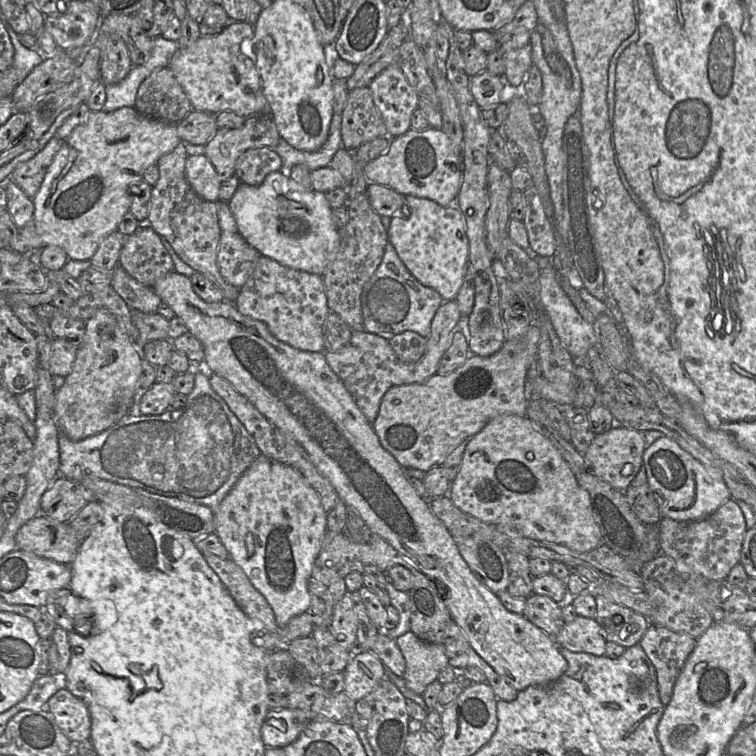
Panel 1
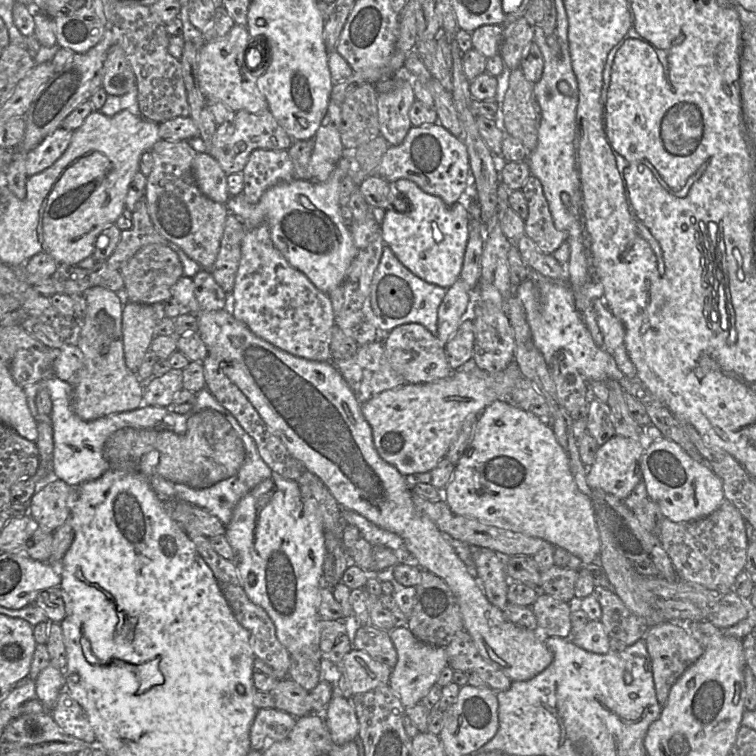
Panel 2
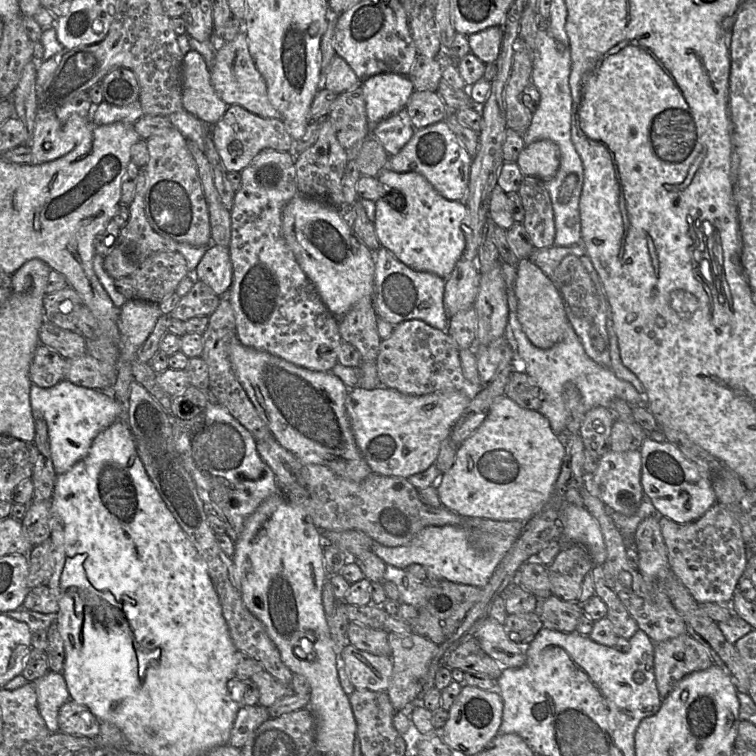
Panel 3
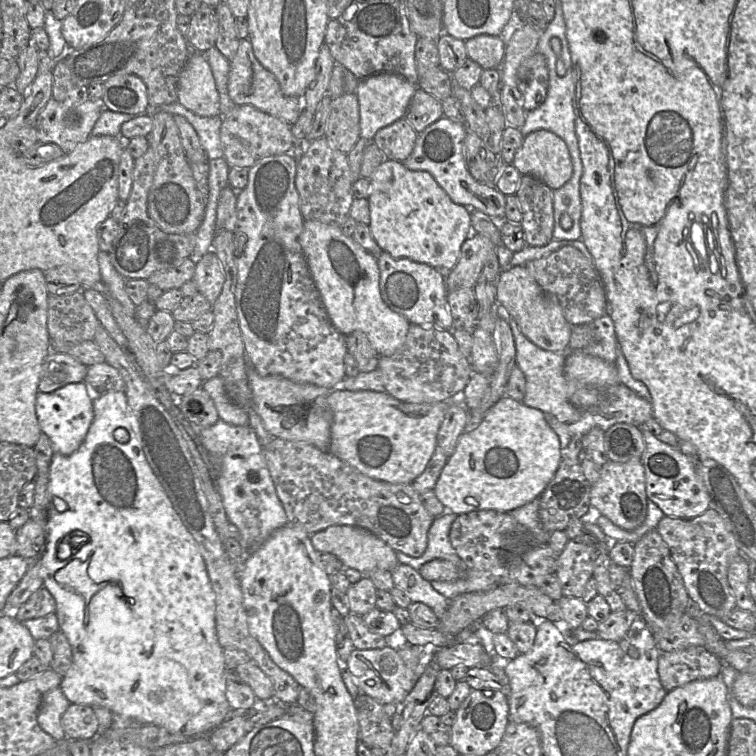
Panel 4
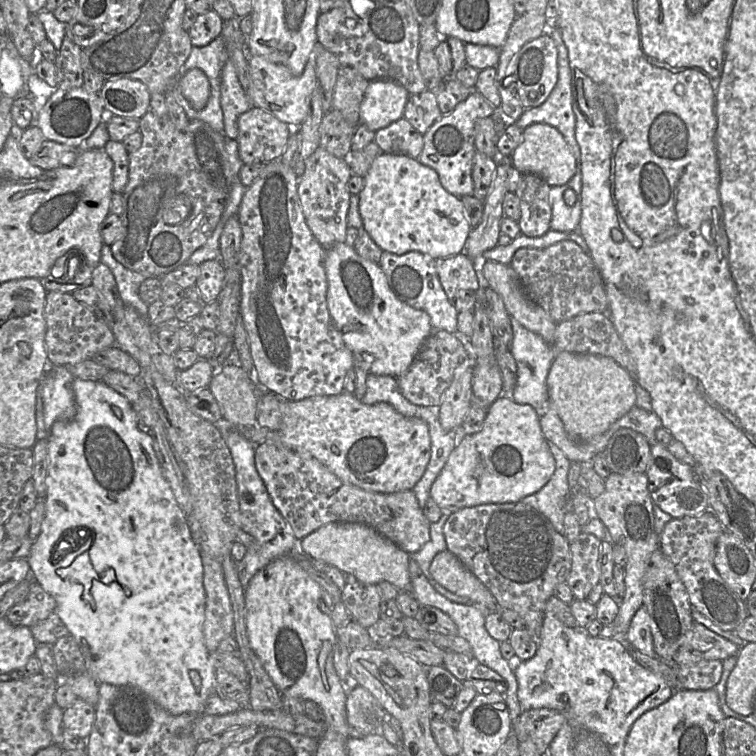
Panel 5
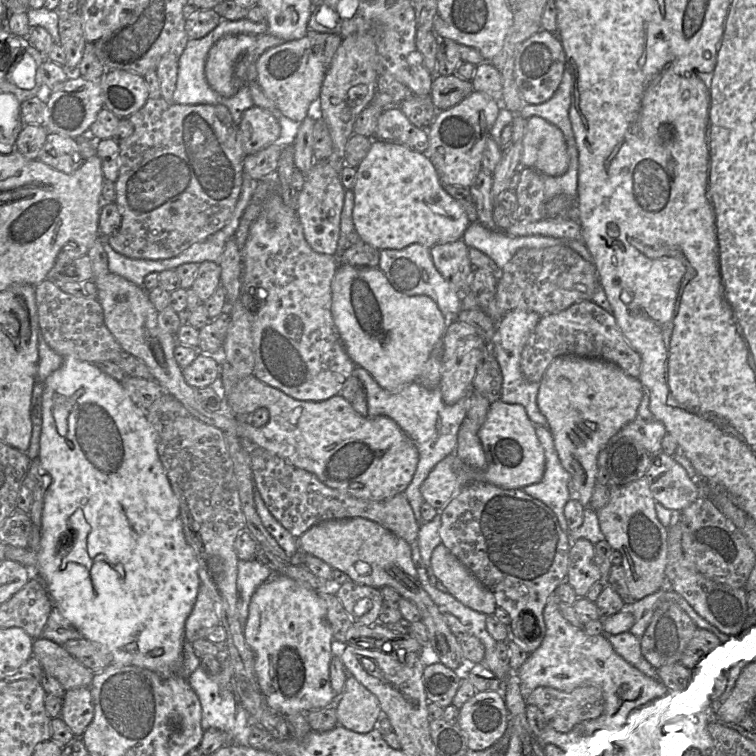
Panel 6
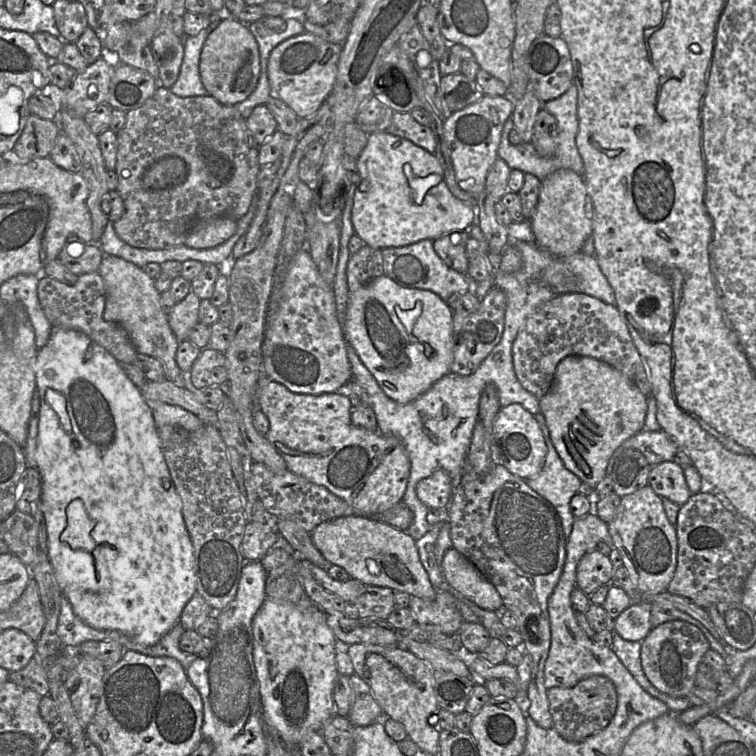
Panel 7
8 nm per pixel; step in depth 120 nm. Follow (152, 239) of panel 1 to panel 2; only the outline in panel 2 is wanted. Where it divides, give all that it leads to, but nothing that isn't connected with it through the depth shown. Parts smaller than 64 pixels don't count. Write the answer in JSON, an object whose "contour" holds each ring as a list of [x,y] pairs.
{"contour":[[[161,244],[144,246],[123,263],[119,271],[124,279],[124,296],[127,301],[150,305],[169,300],[172,297],[172,287],[183,276],[179,256],[168,246]]]}

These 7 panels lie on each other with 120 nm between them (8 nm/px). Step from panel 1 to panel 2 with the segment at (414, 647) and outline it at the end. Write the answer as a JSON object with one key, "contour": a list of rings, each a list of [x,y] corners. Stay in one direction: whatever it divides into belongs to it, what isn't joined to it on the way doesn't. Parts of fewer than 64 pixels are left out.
{"contour":[[[408,627],[394,628],[390,631],[390,637],[398,660],[392,669],[388,685],[405,708],[413,707],[421,703],[430,689],[437,684],[440,673],[448,665],[446,649],[421,642]]]}

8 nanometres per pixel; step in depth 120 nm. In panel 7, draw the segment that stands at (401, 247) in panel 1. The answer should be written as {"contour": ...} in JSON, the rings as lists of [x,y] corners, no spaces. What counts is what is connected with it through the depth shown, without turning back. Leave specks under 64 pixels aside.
{"contour":[[[386,131],[368,134],[365,148],[356,159],[359,174],[355,185],[351,221],[354,234],[375,249],[402,247],[420,240],[435,240],[453,231],[467,231],[475,219],[475,208],[456,199],[448,190],[436,157],[403,137]]]}

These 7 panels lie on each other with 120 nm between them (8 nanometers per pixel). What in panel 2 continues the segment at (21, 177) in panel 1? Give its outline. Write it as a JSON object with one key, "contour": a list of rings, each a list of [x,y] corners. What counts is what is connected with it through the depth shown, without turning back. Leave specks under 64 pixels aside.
{"contour":[[[60,127],[30,151],[26,160],[27,176],[33,176],[52,166],[69,147],[72,135],[72,131]]]}

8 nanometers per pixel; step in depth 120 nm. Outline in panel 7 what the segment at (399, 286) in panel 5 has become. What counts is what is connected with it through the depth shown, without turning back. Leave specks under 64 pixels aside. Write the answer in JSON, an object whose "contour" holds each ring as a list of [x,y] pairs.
{"contour":[[[424,239],[407,246],[384,248],[381,254],[383,275],[402,288],[427,290],[447,302],[454,293],[468,292],[474,285],[466,273],[452,270],[438,257],[433,249],[433,240]]]}

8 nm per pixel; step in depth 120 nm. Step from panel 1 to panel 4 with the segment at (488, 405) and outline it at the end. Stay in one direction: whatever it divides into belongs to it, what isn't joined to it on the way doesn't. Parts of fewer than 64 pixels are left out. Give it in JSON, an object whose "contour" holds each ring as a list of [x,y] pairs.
{"contour":[[[336,387],[328,394],[327,403],[333,414],[329,453],[372,479],[392,484],[412,484],[425,471],[434,454],[438,431],[451,400],[412,404],[399,401],[387,392],[348,391]]]}

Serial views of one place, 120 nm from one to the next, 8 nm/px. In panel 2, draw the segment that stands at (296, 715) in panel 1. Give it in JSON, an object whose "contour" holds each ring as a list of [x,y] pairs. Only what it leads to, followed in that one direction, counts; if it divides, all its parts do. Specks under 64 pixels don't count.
{"contour":[[[276,708],[258,709],[250,727],[250,747],[262,752],[271,744],[285,740],[296,724],[294,716]]]}

